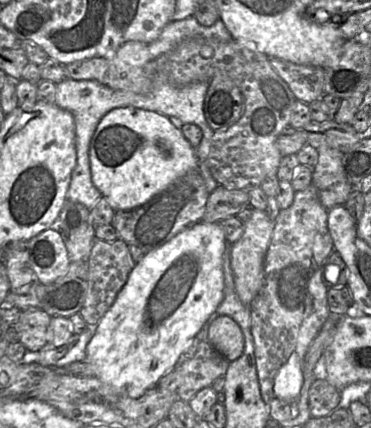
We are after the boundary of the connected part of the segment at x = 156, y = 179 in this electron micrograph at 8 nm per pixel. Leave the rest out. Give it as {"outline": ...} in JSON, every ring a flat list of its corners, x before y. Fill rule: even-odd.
{"outline":[[135,107,115,108,102,117,90,141,89,160,93,184,115,211,147,203,175,180,199,167,196,148,169,117]]}

